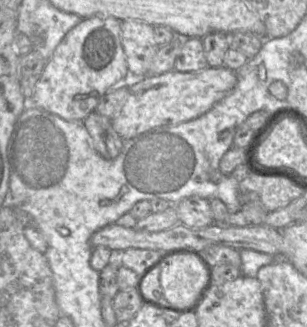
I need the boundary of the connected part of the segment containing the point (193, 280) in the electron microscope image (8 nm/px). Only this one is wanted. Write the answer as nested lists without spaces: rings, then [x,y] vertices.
[[[177,254],[167,258],[161,267],[165,300],[179,308],[192,305],[207,283],[203,263],[194,255]]]

